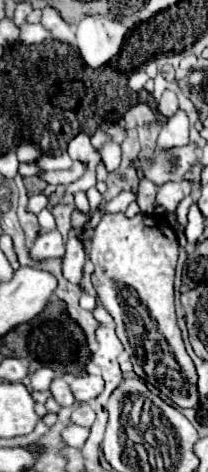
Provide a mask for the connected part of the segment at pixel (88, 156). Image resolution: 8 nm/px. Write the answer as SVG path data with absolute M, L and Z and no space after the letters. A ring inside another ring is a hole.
M77 133L69 145L67 145L67 153L71 159L79 159L83 163L87 163L87 173L79 179L81 189L89 189L93 185L93 177L95 177L95 165L101 161L99 153L91 147L89 143L89 135L87 133Z

